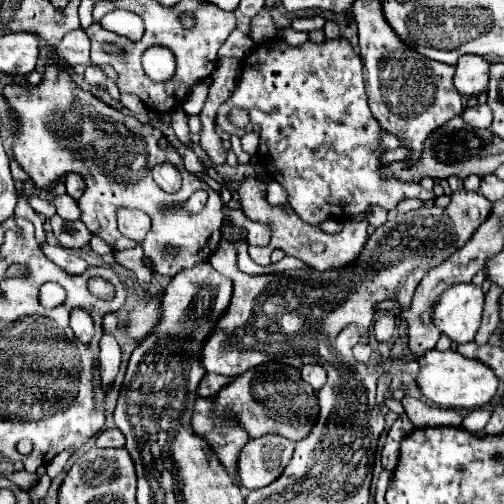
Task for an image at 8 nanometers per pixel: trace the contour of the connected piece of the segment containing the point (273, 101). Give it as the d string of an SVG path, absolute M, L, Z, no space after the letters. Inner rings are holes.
M338 38L338 40L326 40L324 44L314 44L314 42L306 42L306 44L302 44L302 46L288 46L286 42L282 42L282 40L276 40L274 42L274 52L272 52L272 48L268 48L268 52L266 54L262 54L262 56L258 56L258 58L262 58L260 62L260 66L252 66L252 64L246 64L244 68L242 68L242 74L240 74L240 80L238 80L238 88L232 92L232 96L220 106L220 110L218 110L218 116L216 116L216 126L220 128L220 130L224 130L224 132L228 132L228 134L234 134L234 136L244 136L246 132L250 132L252 130L252 126L256 124L258 128L260 128L260 148L258 148L258 162L272 174L272 178L276 180L276 182L280 182L284 188L286 188L286 192L288 192L288 198L290 198L290 206L292 206L292 210L304 220L304 222L310 222L310 224L320 224L322 220L324 220L324 204L314 204L314 200L324 200L324 196L338 196L338 206L342 208L342 212L340 212L340 216L344 214L344 216L354 216L354 214L362 214L362 212L366 212L366 208L368 206L382 206L382 208L386 208L388 212L392 212L394 208L396 208L396 204L400 202L400 200L404 200L404 198L418 198L418 200L422 200L422 202L426 202L426 200L432 200L432 198L436 198L434 196L434 192L428 192L428 190L424 190L420 184L408 184L408 182L396 182L396 180L382 180L380 176L378 176L378 168L380 168L380 154L384 152L382 150L382 146L380 146L380 134L382 134L382 128L380 128L380 124L378 124L378 120L372 116L372 112L370 112L370 108L368 108L368 100L366 100L366 92L364 92L364 76L362 76L362 60L360 60L360 56L354 52L354 48L344 40L344 38ZM234 106L242 106L242 108L246 108L248 112L250 112L250 124L246 126L246 128L236 128L236 126L232 126L230 122L228 122L228 112L230 112L230 108L234 108Z

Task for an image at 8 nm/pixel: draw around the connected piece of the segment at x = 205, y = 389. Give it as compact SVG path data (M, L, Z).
M206 374L202 378L202 384L198 384L198 396L200 398L210 398L214 394L220 392L222 386L226 386L230 380L226 376L220 376L220 374Z

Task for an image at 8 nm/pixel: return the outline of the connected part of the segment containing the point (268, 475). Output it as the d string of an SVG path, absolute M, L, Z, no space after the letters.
M266 434L262 438L248 440L238 460L240 484L246 490L258 490L266 484L272 484L278 480L278 474L286 468L292 454L294 442L278 434Z

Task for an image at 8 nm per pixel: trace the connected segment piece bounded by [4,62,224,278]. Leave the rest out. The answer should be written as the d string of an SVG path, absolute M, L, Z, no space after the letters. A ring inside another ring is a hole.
M58 62L44 66L44 78L38 86L6 84L4 98L16 118L14 134L14 158L28 172L34 184L42 190L50 190L56 180L64 178L68 172L76 172L84 178L86 190L78 200L80 218L90 228L90 232L114 250L134 248L136 242L122 236L116 228L116 208L140 208L152 218L152 228L146 234L142 248L154 262L154 272L164 276L176 276L184 268L192 268L198 262L206 262L210 254L218 248L222 238L222 200L220 194L210 188L204 180L184 168L184 162L174 146L160 148L160 138L164 134L142 124L134 116L112 108L110 104L96 98L92 92L74 86L68 72L58 68ZM84 152L120 152L126 154L122 160L94 160L84 156ZM160 162L172 162L182 174L182 190L176 194L166 194L152 180L152 168ZM196 190L208 190L210 198L202 212L190 214L186 210L176 210L182 206ZM166 246L174 246L176 252L168 254Z

